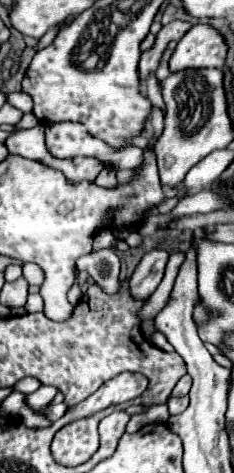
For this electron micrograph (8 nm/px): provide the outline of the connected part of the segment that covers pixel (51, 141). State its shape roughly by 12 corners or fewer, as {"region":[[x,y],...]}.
{"region":[[66,121],[44,125],[54,157],[98,157],[106,167],[106,145],[84,125]]}

